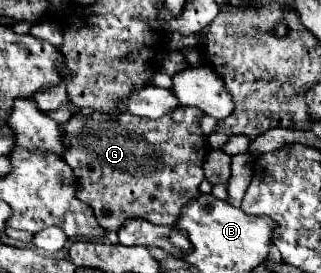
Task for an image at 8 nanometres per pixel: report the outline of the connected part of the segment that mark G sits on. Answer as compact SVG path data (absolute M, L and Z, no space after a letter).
M80 108L70 120L62 122L62 144L66 146L62 158L74 170L78 178L78 198L90 204L98 224L104 230L118 230L126 218L144 218L152 224L174 224L180 216L180 208L198 198L198 186L204 180L202 162L206 156L206 138L198 128L198 116L202 110L184 108L172 110L166 118L150 120L130 114L102 114L100 110Z

